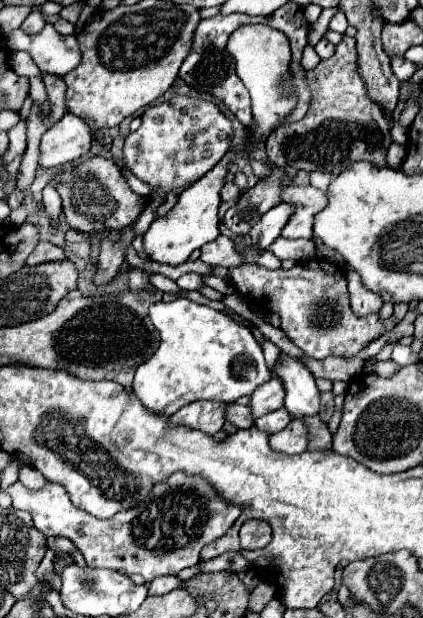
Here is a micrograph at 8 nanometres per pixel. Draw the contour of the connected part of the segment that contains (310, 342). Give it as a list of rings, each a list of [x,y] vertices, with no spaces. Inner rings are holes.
[[[313,259],[311,263],[297,263],[293,269],[265,269],[261,265],[245,263],[241,267],[229,269],[229,279],[241,295],[253,303],[275,311],[281,315],[281,331],[299,349],[303,349],[313,359],[325,359],[331,355],[353,357],[371,341],[379,339],[391,331],[397,321],[389,317],[387,323],[379,323],[379,315],[371,313],[365,317],[355,317],[349,305],[347,279],[335,277],[337,267],[331,261]]]

